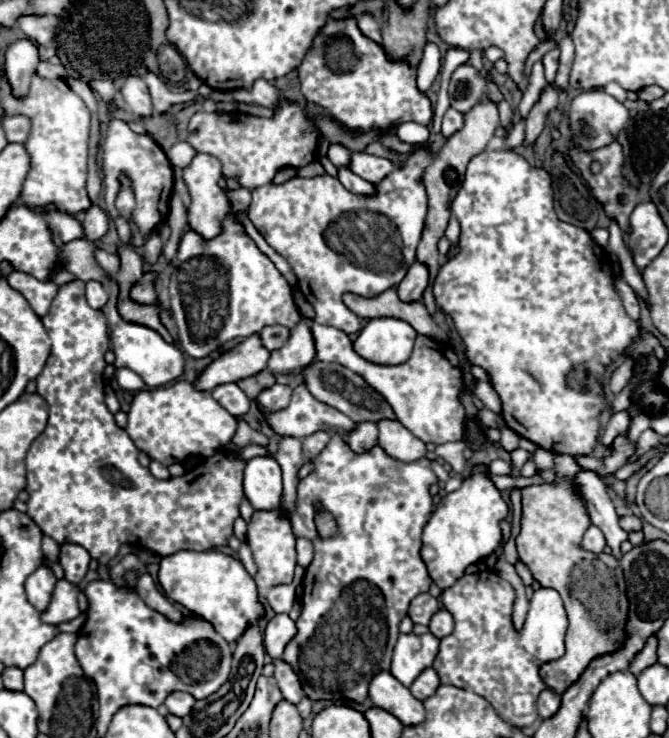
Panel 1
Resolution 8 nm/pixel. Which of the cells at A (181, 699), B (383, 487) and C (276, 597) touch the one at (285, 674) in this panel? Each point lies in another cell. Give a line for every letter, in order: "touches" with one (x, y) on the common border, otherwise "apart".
A: apart
B: touches (296, 674)
C: apart

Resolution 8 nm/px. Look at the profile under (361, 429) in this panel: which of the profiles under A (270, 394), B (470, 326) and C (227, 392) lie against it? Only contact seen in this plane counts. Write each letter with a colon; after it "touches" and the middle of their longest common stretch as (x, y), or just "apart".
A: apart
B: apart
C: apart

